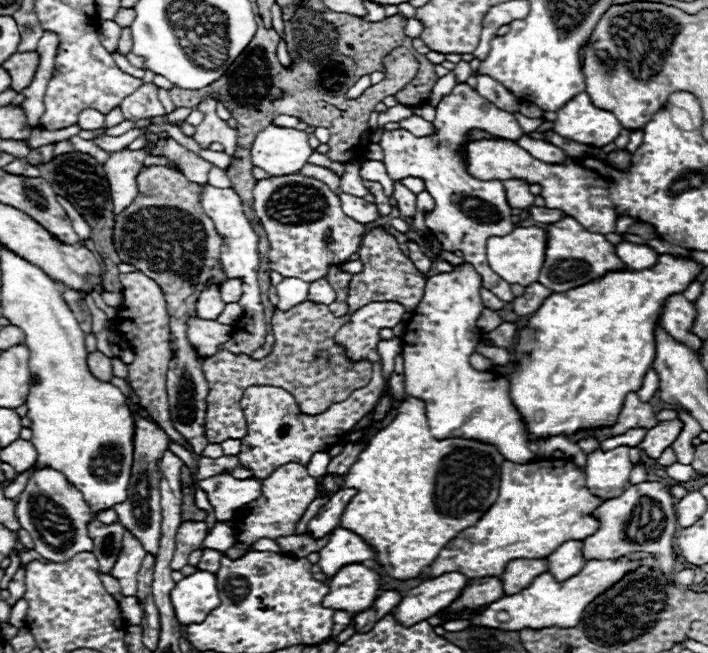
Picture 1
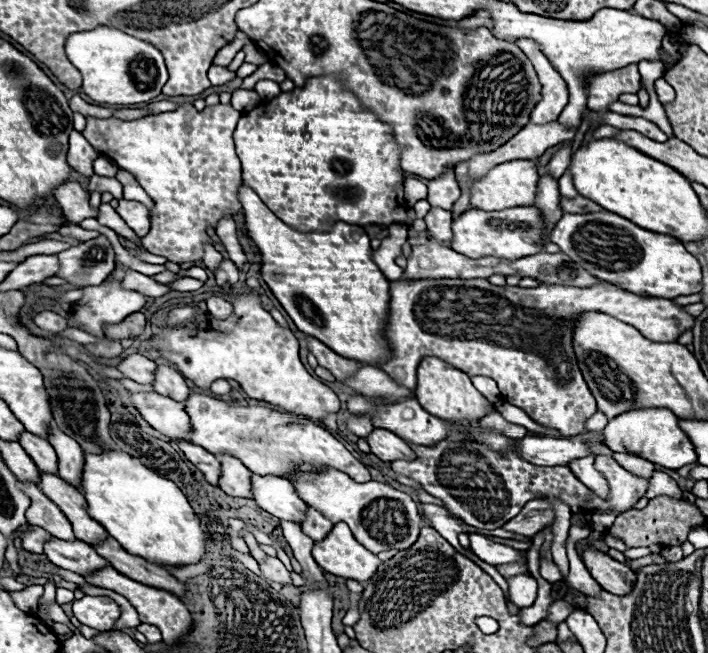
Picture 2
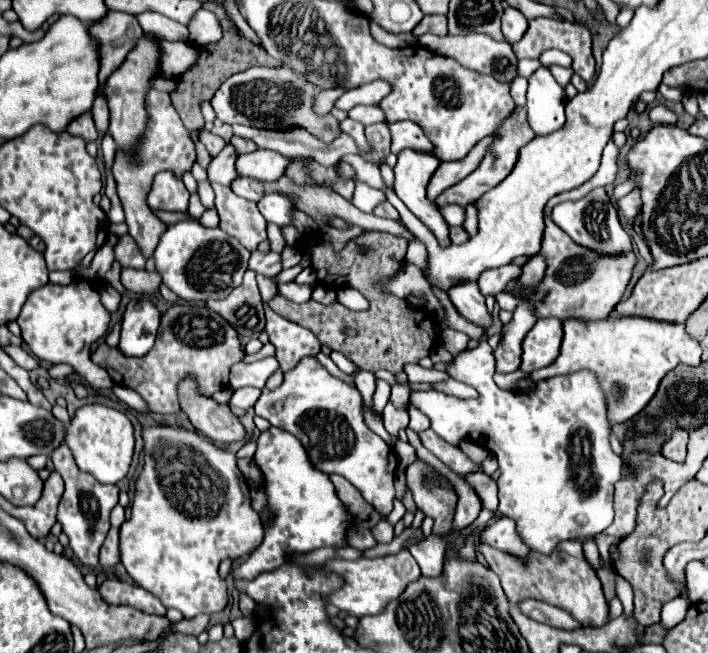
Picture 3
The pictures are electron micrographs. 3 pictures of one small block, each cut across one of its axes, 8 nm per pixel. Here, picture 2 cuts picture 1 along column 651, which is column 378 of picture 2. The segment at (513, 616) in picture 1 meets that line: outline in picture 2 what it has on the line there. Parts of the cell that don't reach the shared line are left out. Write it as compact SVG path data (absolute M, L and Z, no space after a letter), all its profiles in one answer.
M344 522L334 524L328 540L314 544L312 556L326 572L356 582L366 582L380 564L376 554L354 540Z

